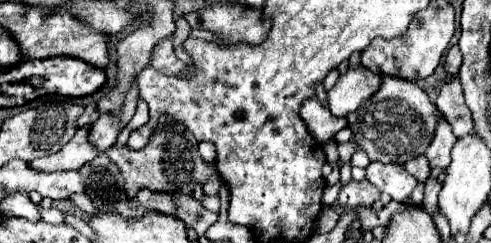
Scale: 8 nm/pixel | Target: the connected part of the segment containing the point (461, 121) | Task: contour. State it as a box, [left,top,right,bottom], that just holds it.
[437,78,473,138]

